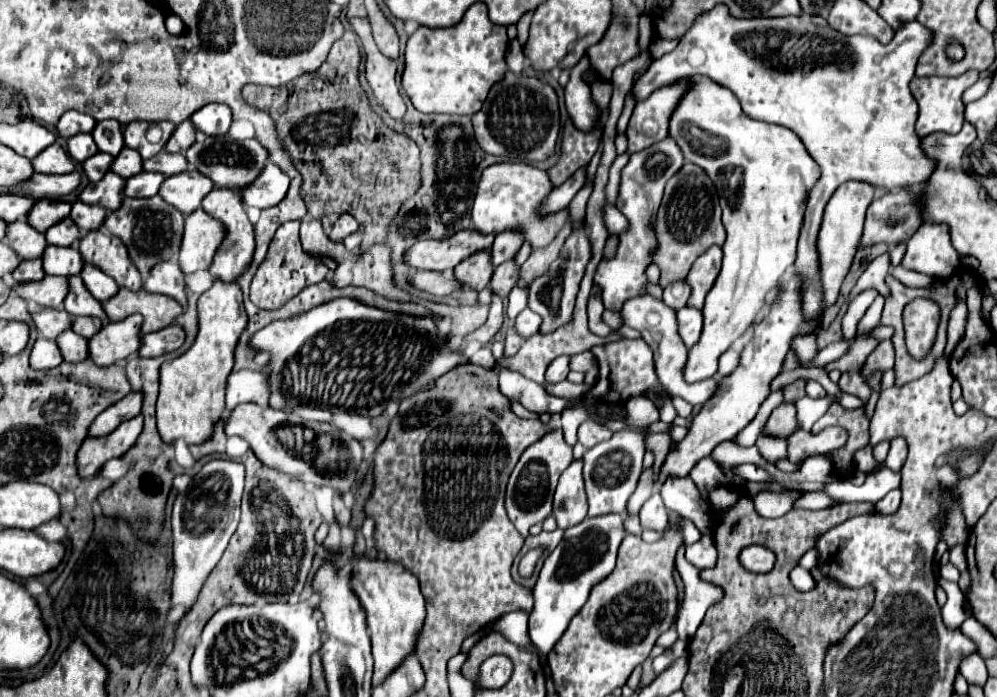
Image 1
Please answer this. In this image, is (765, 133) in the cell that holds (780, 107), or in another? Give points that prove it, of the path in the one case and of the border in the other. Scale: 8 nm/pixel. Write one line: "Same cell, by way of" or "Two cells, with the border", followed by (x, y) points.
Two cells, with the border (729, 88), (737, 96), (741, 108), (747, 116), (761, 122), (767, 122), (767, 124), (776, 124), (792, 130), (801, 139), (813, 160)

